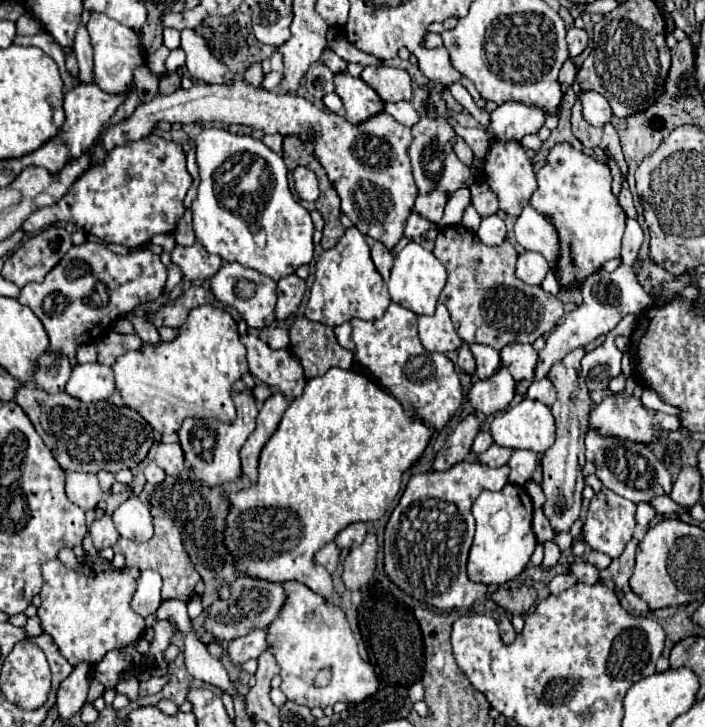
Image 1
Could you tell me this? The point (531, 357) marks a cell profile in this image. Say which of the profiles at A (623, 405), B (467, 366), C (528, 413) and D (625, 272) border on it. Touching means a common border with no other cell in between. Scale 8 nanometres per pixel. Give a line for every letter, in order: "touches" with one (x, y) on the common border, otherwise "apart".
A: apart
B: apart
C: apart
D: touches (536, 366)

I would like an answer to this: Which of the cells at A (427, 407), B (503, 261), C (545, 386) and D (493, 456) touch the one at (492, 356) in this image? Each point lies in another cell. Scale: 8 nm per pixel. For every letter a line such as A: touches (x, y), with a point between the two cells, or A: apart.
A: apart
B: touches (486, 344)
C: apart
D: apart

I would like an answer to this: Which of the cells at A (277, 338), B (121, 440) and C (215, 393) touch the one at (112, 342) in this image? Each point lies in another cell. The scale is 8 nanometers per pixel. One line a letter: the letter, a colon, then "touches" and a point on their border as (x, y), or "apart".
A: apart
B: apart
C: touches (127, 352)

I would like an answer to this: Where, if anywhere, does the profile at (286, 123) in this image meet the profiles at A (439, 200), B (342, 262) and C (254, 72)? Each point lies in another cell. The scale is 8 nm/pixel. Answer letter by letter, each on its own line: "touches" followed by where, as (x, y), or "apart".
A: touches (414, 202)
B: touches (359, 230)
C: touches (250, 84)

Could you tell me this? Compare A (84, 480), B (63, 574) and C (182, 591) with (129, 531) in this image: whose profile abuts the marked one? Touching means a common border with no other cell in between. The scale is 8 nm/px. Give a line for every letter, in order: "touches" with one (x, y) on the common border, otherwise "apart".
A: apart
B: apart
C: touches (144, 540)

